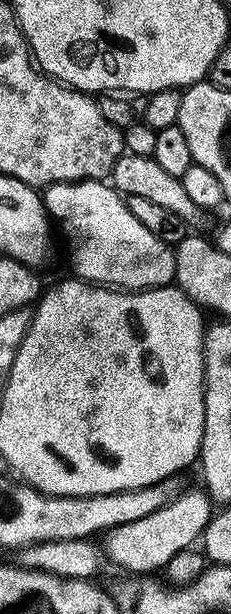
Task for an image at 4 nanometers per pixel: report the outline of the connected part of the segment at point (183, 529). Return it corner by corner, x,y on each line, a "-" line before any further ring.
201,488
194,489
191,493
186,491
179,492
175,501
160,507
160,511
152,511
152,515
144,515
144,519
136,519
136,523
124,523
124,527
110,529
104,535
104,553
107,558
110,557
122,569
128,569
132,575
154,575
165,570
167,563
177,553
189,550
201,538
206,525
210,522
212,516
212,502

